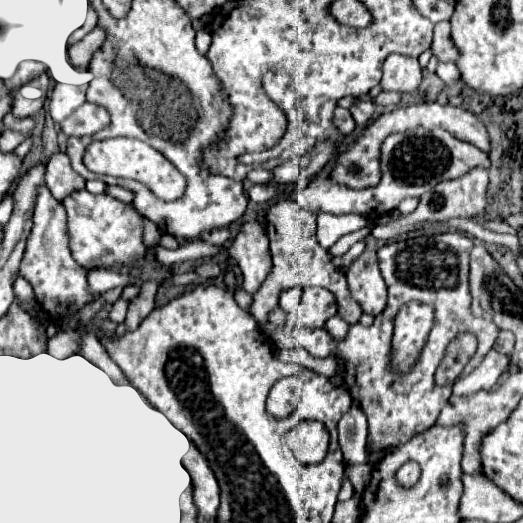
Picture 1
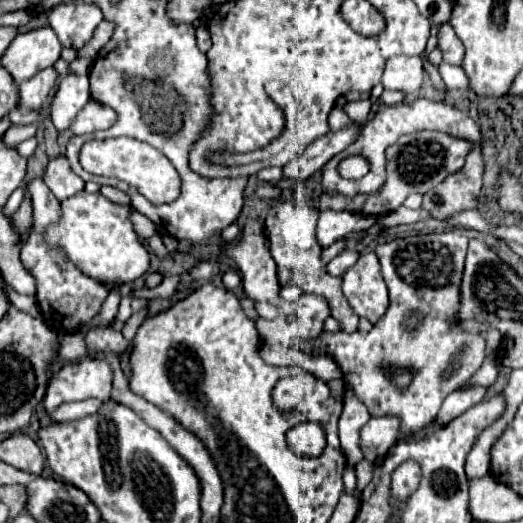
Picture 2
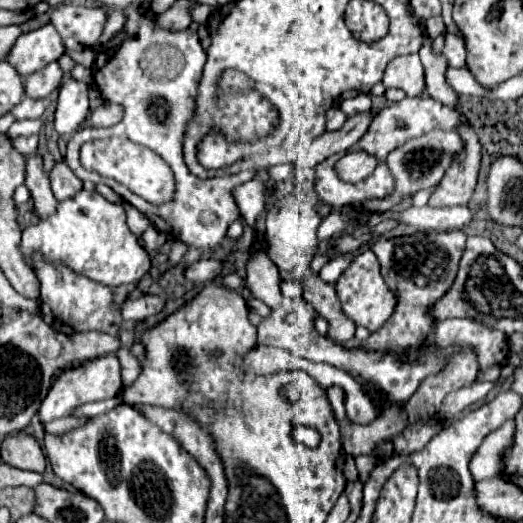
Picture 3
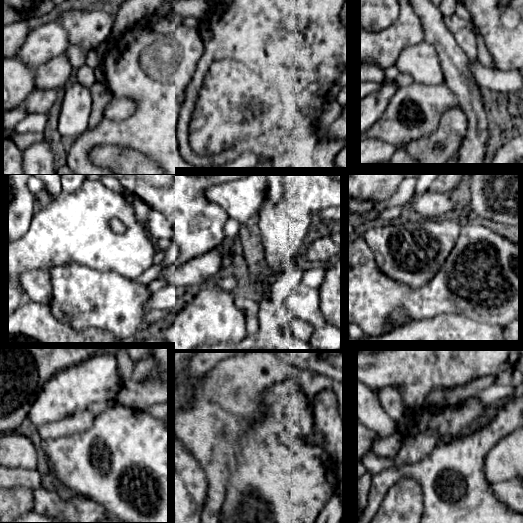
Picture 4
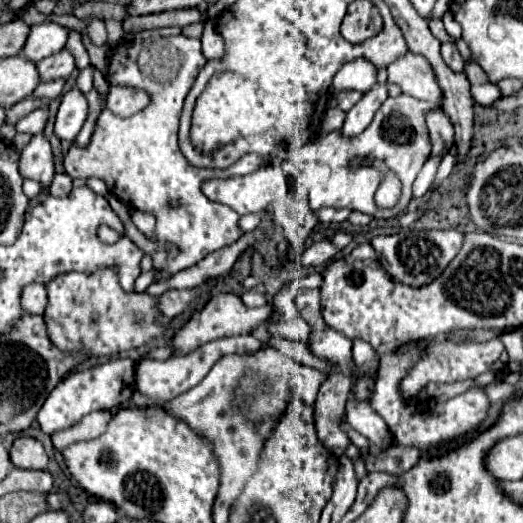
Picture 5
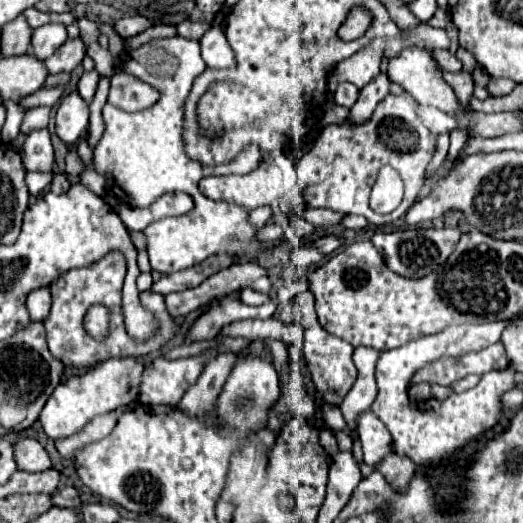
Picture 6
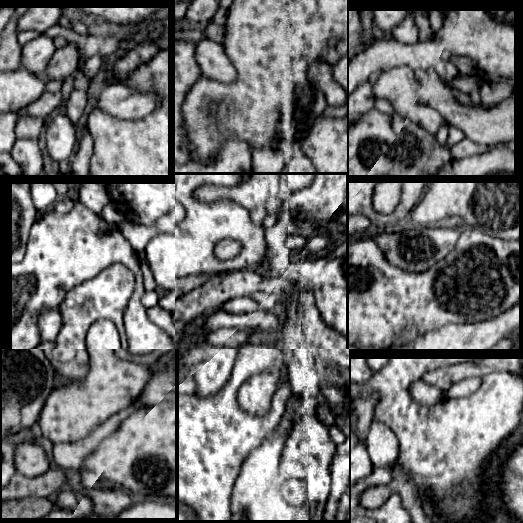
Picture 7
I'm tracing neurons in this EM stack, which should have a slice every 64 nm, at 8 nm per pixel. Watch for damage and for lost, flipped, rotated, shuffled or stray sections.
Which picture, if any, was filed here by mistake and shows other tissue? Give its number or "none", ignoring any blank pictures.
none

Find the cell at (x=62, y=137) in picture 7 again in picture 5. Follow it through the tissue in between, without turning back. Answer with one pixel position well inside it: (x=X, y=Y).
(x=72, y=111)

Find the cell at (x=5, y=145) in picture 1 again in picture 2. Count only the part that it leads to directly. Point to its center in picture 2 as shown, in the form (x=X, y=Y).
(x=15, y=135)

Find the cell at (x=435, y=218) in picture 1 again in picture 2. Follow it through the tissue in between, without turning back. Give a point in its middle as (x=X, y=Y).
(x=459, y=192)

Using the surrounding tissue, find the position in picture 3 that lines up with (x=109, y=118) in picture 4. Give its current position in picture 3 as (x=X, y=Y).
(x=106, y=119)

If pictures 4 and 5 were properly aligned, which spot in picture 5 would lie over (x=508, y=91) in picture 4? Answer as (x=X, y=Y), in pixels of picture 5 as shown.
(x=496, y=103)

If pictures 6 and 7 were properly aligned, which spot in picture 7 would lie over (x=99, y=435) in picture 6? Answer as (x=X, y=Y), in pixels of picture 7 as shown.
(x=95, y=438)

